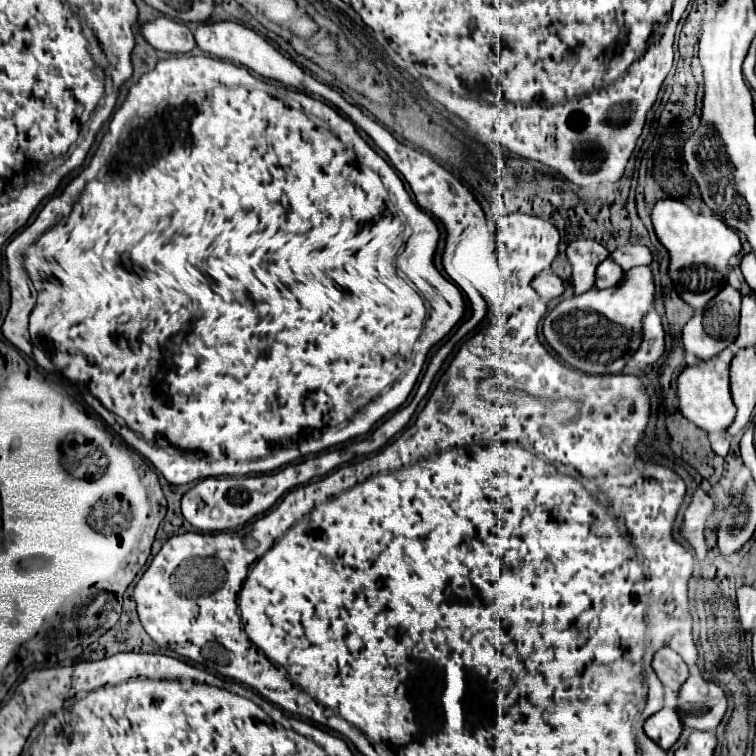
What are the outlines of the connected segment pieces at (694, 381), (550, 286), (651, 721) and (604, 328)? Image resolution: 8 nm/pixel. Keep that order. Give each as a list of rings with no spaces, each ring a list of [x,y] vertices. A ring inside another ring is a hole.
[[[725,349],[711,361],[701,361],[693,367],[685,367],[677,381],[677,395],[679,395],[679,411],[683,417],[693,421],[697,427],[705,429],[707,433],[721,435],[735,419],[736,408],[731,401],[729,389],[729,363],[733,359],[731,349]]]
[[[543,271],[539,273],[539,277],[535,277],[533,281],[535,291],[541,295],[543,301],[551,301],[555,297],[561,297],[565,293],[565,283],[559,275],[555,275],[553,271]]]
[[[669,707],[661,709],[659,713],[655,713],[645,721],[645,733],[653,741],[657,741],[663,749],[669,749],[679,739],[681,731],[683,731],[683,723],[679,715]]]
[[[639,267],[625,273],[625,279],[615,288],[599,290],[593,288],[581,295],[579,299],[565,299],[561,301],[553,311],[547,313],[543,319],[543,335],[545,341],[551,345],[551,349],[557,351],[557,355],[571,367],[585,371],[585,373],[621,373],[627,361],[633,357],[633,353],[639,349],[643,339],[643,317],[651,311],[657,287],[653,283],[651,267]]]

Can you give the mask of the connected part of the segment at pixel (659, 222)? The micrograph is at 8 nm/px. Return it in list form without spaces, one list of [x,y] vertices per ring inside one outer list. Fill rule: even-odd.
[[[675,199],[657,201],[651,219],[659,241],[665,245],[665,249],[671,255],[671,265],[669,265],[671,281],[679,289],[681,297],[695,311],[703,311],[705,305],[725,287],[729,259],[739,255],[743,249],[739,235],[733,229],[729,229],[723,219],[715,215],[705,217],[693,213],[683,201],[675,201]]]

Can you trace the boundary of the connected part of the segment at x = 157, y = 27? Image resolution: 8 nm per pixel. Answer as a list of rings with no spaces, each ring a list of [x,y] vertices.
[[[159,17],[157,21],[145,23],[141,27],[141,33],[159,51],[189,53],[195,47],[195,37],[191,29],[169,17]]]

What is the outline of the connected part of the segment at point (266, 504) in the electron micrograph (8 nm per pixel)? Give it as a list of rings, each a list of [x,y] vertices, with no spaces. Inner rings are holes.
[[[475,289],[465,291],[465,295],[467,295],[469,305],[471,305],[471,317],[469,317],[467,321],[463,321],[463,323],[459,325],[459,329],[449,337],[449,341],[443,343],[443,345],[437,349],[437,353],[431,357],[431,361],[429,361],[429,365],[427,365],[427,371],[425,371],[425,375],[423,375],[423,379],[421,379],[421,383],[419,383],[419,387],[417,387],[417,393],[415,393],[415,397],[411,399],[411,403],[409,403],[405,409],[395,411],[395,413],[393,413],[389,419],[385,419],[371,435],[367,435],[367,437],[361,439],[361,441],[353,441],[353,443],[349,443],[349,445],[345,445],[345,447],[341,447],[341,449],[327,451],[327,453],[309,457],[309,459],[305,459],[305,461],[301,461],[301,463],[287,465],[285,469],[279,469],[279,471],[275,471],[275,473],[251,475],[251,477],[209,477],[207,481],[201,481],[199,485],[195,485],[195,487],[191,489],[191,497],[189,497],[189,491],[183,495],[183,499],[181,499],[181,513],[183,513],[183,517],[185,517],[195,529],[199,529],[199,531],[227,531],[227,529],[241,527],[241,525],[245,525],[247,521],[251,521],[253,517],[257,517],[257,515],[265,513],[269,507],[273,507],[275,501],[277,501],[285,491],[289,491],[289,489],[293,489],[293,487],[297,487],[297,485],[309,483],[309,481],[315,479],[315,477],[327,475],[329,471],[337,469],[339,463],[343,465],[343,463],[349,463],[349,461],[355,459],[355,457],[363,457],[363,455],[369,455],[369,453],[379,451],[393,435],[397,435],[397,433],[409,423],[409,419],[411,419],[411,415],[415,413],[419,401],[428,394],[435,373],[439,371],[439,367],[443,365],[445,357],[451,353],[451,349],[455,347],[455,343],[457,343],[459,339],[463,339],[463,337],[483,319],[483,315],[485,315],[485,311],[487,311],[487,303],[483,301],[483,297],[481,297],[479,293],[475,293]],[[213,509],[219,509],[219,513],[221,513],[217,519],[211,517],[211,511],[213,511]]]

